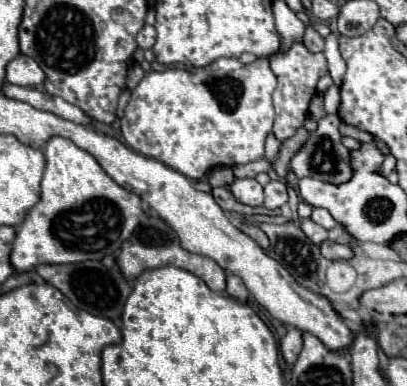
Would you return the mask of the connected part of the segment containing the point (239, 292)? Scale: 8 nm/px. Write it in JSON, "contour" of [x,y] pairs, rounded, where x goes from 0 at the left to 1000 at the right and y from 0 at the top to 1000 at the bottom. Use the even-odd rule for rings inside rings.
{"contour":[[[560,712],[560,723],[555,723],[555,759],[565,769],[575,769],[580,780],[590,780],[590,785],[609,780],[609,749],[600,744],[595,723],[580,718],[580,712]]]}

